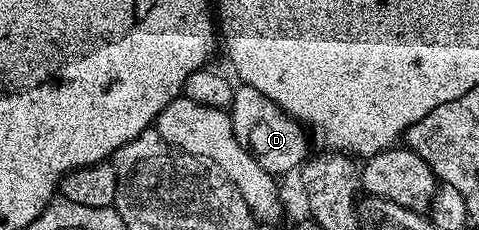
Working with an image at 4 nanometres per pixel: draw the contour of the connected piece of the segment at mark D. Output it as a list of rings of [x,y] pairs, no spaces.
[[[237,85],[232,91],[230,113],[234,136],[248,147],[248,151],[256,157],[258,164],[262,164],[262,168],[266,168],[266,172],[281,176],[280,174],[288,174],[292,169],[304,166],[310,154],[310,138],[305,127],[288,115],[281,106],[274,104],[274,100],[262,96],[258,88]]]

